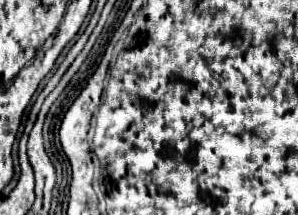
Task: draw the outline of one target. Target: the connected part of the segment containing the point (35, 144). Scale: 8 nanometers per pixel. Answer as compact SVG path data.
M39 119L31 133L29 133L29 143L27 143L27 155L29 155L29 161L31 161L31 167L35 171L35 175L55 175L55 167L53 163L49 161L49 155L45 153L43 149L43 137L41 137L41 127L43 127L43 121Z

